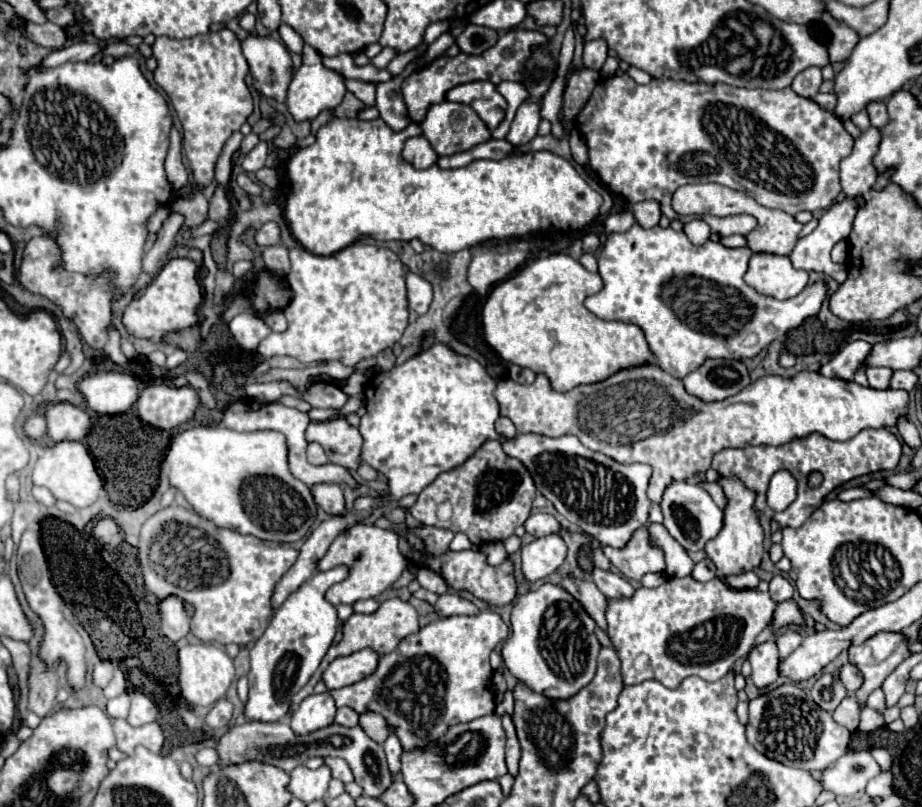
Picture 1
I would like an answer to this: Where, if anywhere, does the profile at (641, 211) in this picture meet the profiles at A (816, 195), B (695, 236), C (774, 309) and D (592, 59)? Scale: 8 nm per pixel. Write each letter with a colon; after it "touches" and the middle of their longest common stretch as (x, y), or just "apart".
A: touches (650, 199)
B: apart
C: touches (647, 227)
D: apart

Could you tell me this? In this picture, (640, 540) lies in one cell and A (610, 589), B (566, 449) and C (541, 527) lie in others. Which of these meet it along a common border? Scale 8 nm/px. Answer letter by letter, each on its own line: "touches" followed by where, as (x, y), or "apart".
A: touches (622, 575)
B: touches (626, 543)
C: apart

